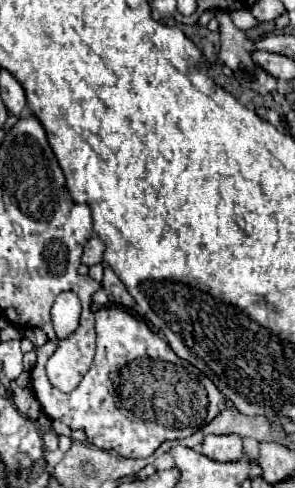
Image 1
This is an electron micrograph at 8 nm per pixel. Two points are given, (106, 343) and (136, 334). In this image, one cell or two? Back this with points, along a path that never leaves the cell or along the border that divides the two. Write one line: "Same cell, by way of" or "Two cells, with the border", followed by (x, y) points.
Same cell, by way of (120, 336)

